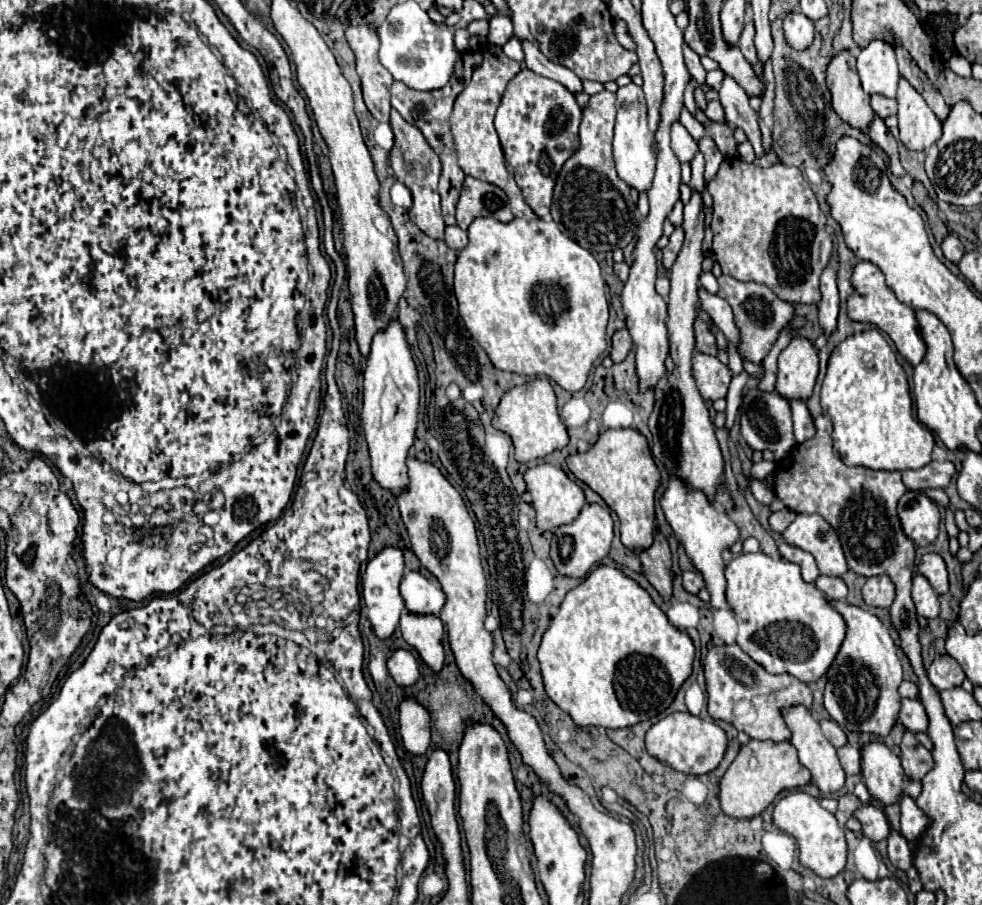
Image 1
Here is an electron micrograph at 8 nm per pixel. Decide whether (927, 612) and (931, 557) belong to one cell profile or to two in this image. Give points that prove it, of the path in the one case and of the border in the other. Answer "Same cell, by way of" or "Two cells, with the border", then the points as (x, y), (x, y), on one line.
Two cells, with the border (919, 573), (930, 582), (932, 588), (939, 592), (939, 595)

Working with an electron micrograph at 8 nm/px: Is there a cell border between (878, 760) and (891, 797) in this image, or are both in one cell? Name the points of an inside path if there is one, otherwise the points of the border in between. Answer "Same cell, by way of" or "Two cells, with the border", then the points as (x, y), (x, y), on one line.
Same cell, by way of (885, 778)

